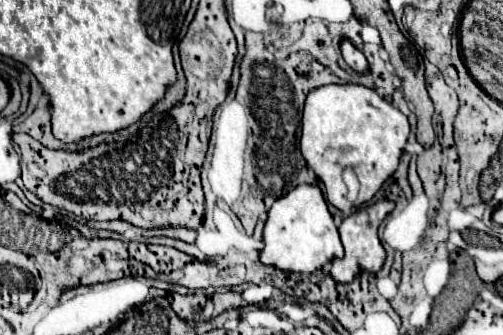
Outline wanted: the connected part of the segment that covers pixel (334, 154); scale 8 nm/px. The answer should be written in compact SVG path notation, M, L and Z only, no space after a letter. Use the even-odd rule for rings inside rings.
M330 84L312 90L306 98L300 152L306 164L324 184L326 200L338 210L346 212L372 200L382 184L394 174L408 134L408 118L374 90L358 84ZM344 168L352 168L358 176L360 194L356 202L350 202L346 196L346 186L342 182Z

